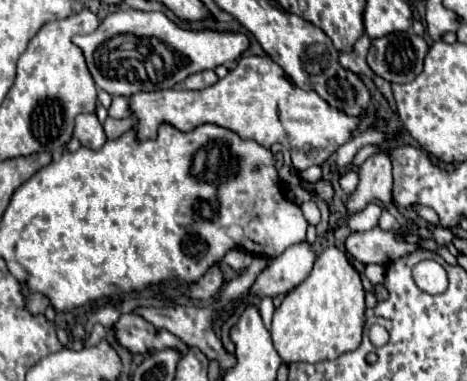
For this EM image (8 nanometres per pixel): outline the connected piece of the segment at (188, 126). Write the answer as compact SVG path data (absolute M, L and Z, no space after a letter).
M268 55L242 57L236 63L236 67L232 71L228 71L228 75L224 79L220 79L218 83L214 83L212 87L206 87L200 91L168 89L168 91L140 93L140 95L130 97L130 105L132 105L134 115L138 115L138 119L140 119L140 123L136 125L140 139L156 137L156 129L160 123L170 123L180 131L192 131L198 125L212 123L212 125L218 125L218 127L238 133L240 139L254 139L258 145L262 145L266 149L270 149L272 145L284 147L292 157L294 171L298 171L298 173L312 165L322 165L340 145L344 145L346 141L352 139L352 131L358 127L358 123L362 119L362 115L352 117L336 107L330 107L316 91L304 91L304 89L296 87L290 81L290 77L286 77L284 69L276 61L272 61Z

